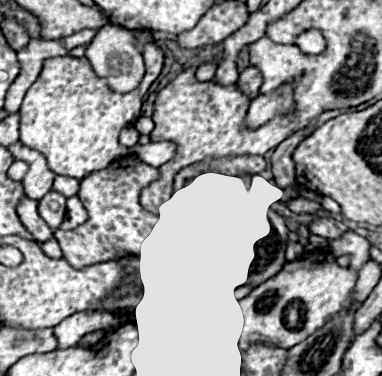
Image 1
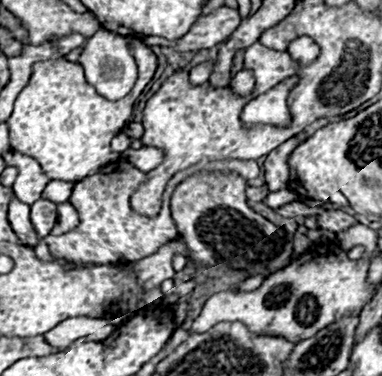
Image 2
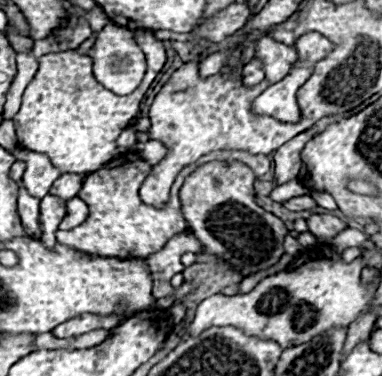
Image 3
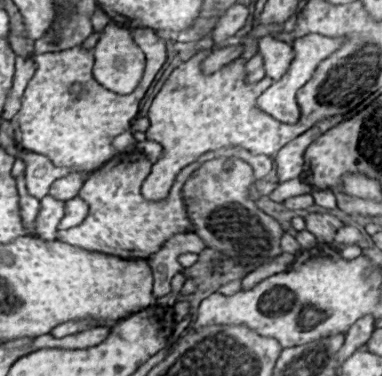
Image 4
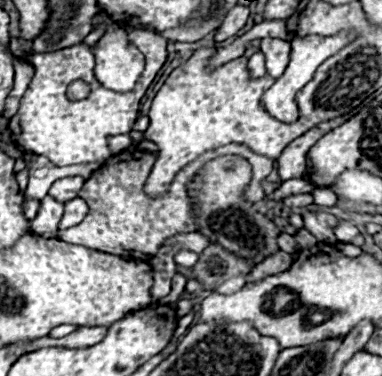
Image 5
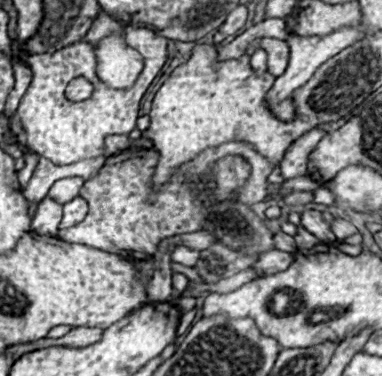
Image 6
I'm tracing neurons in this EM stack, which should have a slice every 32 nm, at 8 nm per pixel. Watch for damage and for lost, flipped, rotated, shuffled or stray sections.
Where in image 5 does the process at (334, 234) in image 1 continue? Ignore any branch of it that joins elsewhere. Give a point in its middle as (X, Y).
(322, 225)

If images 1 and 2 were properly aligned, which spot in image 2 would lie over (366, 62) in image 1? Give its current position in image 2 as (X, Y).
(358, 68)

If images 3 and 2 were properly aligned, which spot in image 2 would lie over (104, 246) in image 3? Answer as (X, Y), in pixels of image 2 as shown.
(96, 252)

